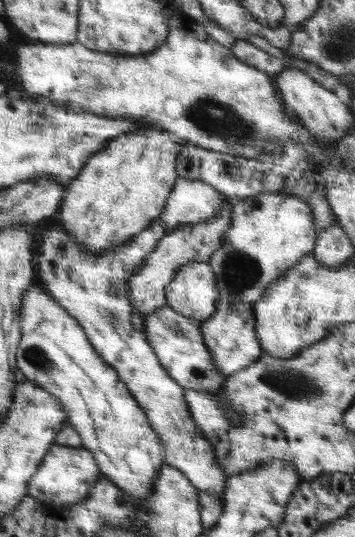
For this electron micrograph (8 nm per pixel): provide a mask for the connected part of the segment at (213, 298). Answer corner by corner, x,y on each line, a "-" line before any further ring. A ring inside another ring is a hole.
205,261
181,265
165,294
167,305
186,318
202,323
212,317
219,295
211,265

